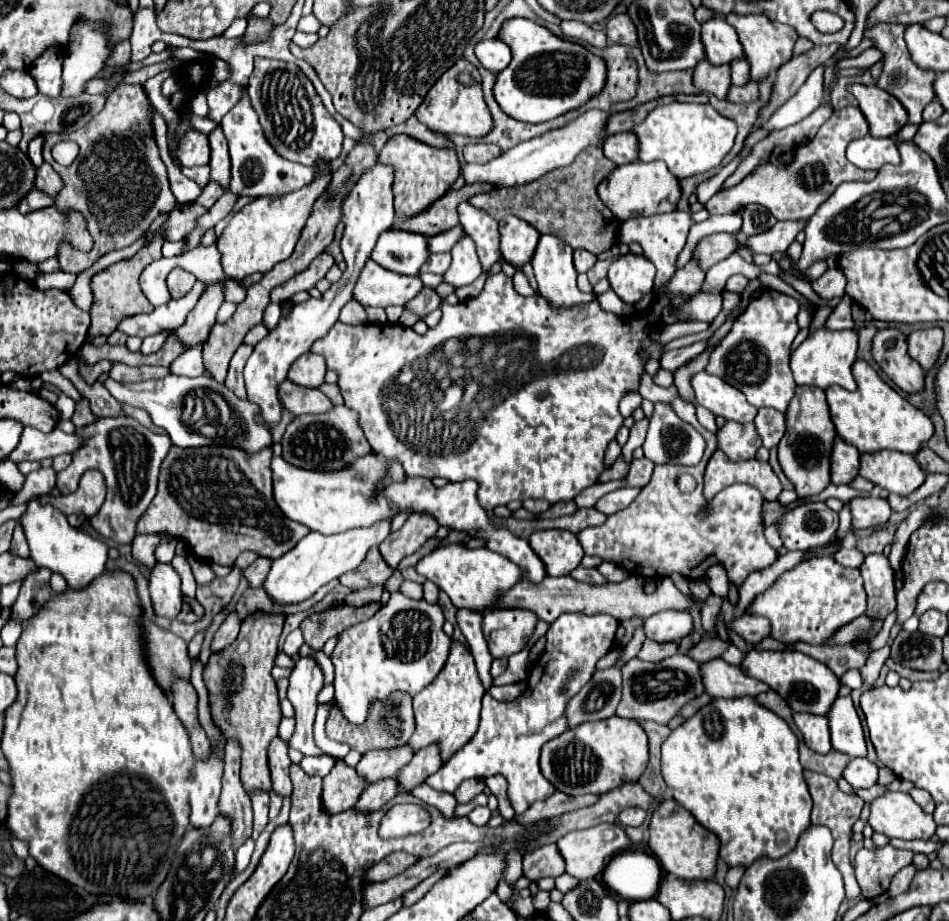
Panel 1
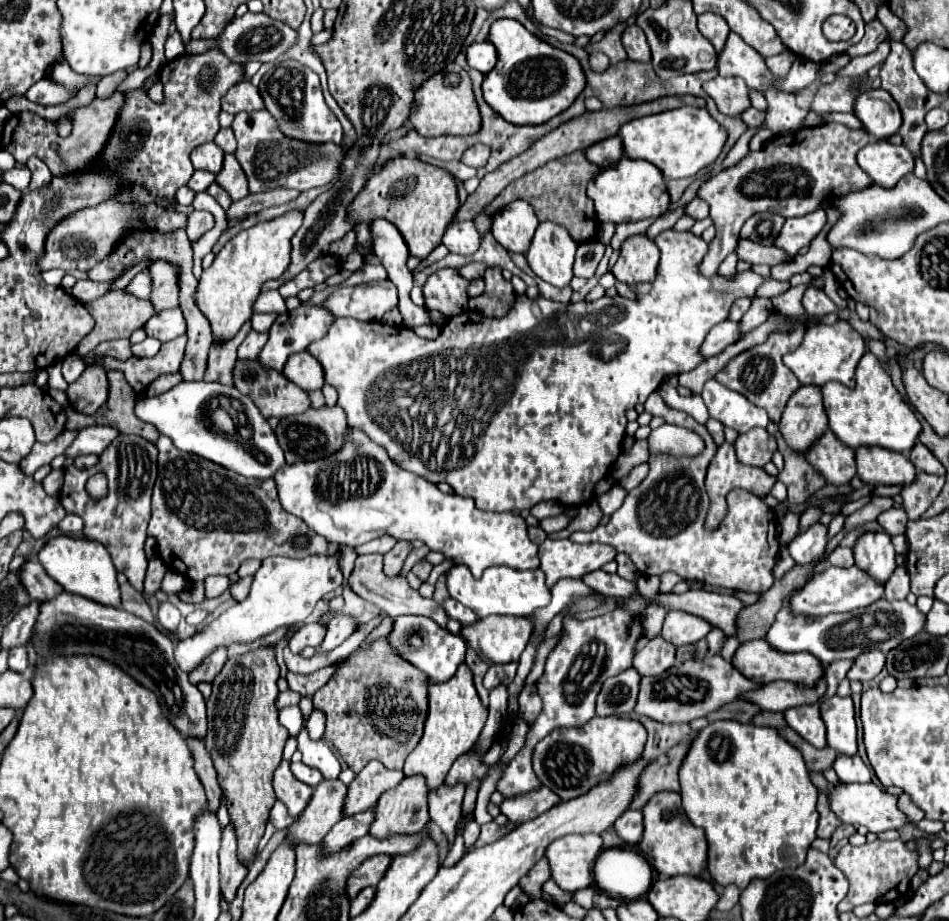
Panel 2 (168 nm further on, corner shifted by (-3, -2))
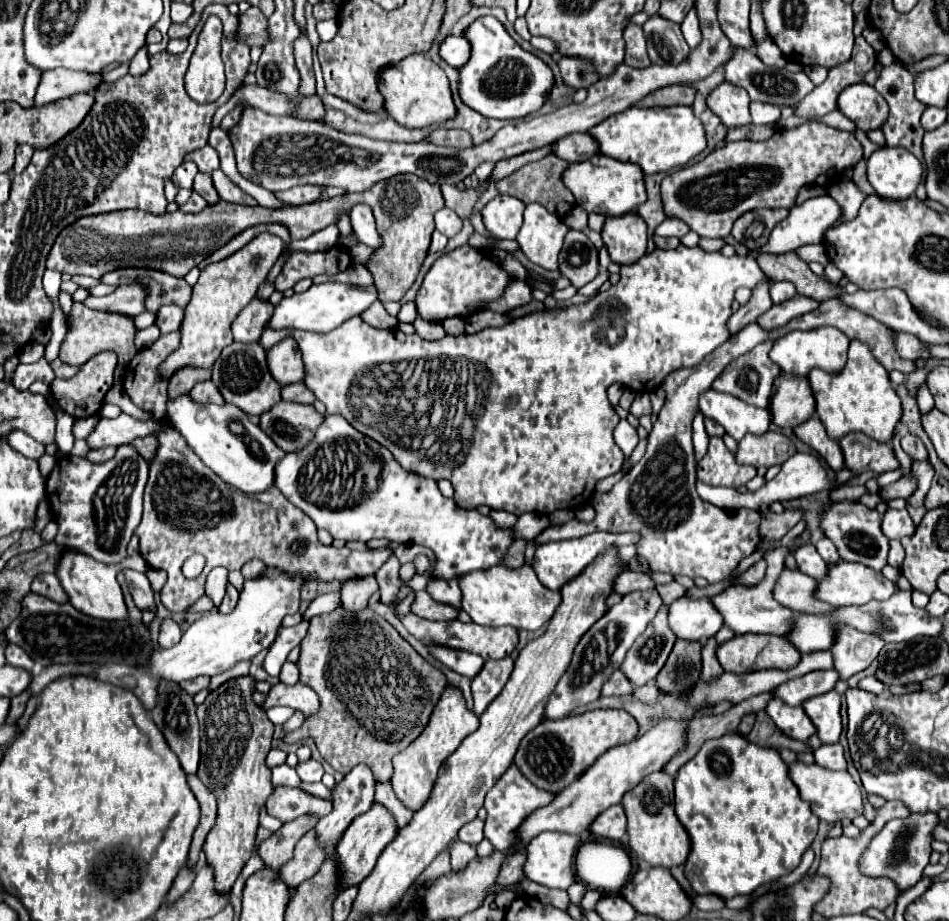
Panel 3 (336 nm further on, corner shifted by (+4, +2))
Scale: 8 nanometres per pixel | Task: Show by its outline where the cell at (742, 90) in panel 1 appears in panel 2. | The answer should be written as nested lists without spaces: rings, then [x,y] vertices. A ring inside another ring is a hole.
[[[750,108],[748,112],[744,112],[740,118],[742,118],[742,122],[744,122],[748,128],[760,128],[760,126],[764,124],[764,114],[762,114],[760,110],[756,112],[754,108]]]

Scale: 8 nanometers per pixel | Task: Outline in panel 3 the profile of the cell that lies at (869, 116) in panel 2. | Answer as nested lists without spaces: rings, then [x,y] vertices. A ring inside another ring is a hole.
[[[865,82],[847,86],[839,96],[837,108],[847,118],[851,118],[857,128],[861,128],[865,132],[881,128],[889,114],[889,106],[887,106],[885,98],[879,96],[879,92]]]

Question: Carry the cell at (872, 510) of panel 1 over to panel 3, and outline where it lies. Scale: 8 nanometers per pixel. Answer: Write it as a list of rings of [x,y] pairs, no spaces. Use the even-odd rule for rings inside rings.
[[[887,508],[887,512],[883,514],[881,528],[889,540],[893,538],[901,540],[903,536],[909,536],[915,532],[915,524],[907,514],[907,510],[891,510],[891,508]]]

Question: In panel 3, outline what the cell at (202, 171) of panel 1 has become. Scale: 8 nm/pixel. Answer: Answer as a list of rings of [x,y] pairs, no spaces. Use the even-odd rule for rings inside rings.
[[[183,162],[175,174],[173,174],[173,184],[177,188],[193,188],[193,180],[195,180],[195,174],[197,174],[197,166],[193,162]]]

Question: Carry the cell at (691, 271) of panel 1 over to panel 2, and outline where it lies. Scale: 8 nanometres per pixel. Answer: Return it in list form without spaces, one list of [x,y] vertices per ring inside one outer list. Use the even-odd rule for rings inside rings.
[[[822,124],[816,128],[802,128],[788,136],[774,136],[762,150],[748,152],[738,164],[712,174],[700,184],[696,196],[708,202],[710,218],[716,226],[716,236],[700,264],[700,272],[711,278],[726,254],[736,250],[742,224],[758,212],[774,212],[784,218],[806,216],[814,212],[822,200],[864,190],[870,176],[856,162],[856,154],[870,142],[864,130],[850,130],[844,124]]]

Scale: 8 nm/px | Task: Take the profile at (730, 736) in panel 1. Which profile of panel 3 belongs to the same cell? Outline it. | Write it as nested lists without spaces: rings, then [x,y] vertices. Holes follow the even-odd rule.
[[[739,732],[725,734],[723,738],[707,740],[701,746],[699,754],[695,754],[687,764],[681,766],[681,770],[677,772],[677,778],[675,778],[675,812],[677,812],[677,818],[681,820],[681,824],[685,826],[685,830],[689,832],[691,844],[693,844],[691,854],[685,862],[685,876],[689,878],[689,882],[697,894],[719,894],[725,900],[729,900],[737,894],[751,894],[761,884],[777,880],[783,874],[791,874],[799,866],[803,852],[811,846],[813,838],[817,836],[817,824],[819,824],[819,820],[811,812],[811,806],[807,806],[807,802],[803,802],[799,798],[799,790],[793,786],[791,776],[789,776],[789,764],[781,758],[781,754],[775,748],[759,748],[759,746],[755,746],[755,742],[747,742],[747,736],[743,736]]]

